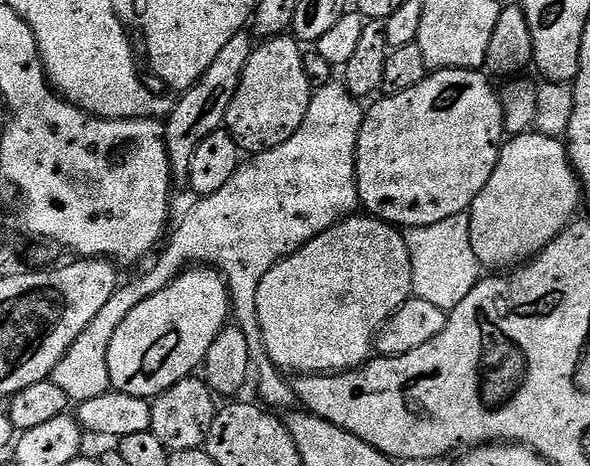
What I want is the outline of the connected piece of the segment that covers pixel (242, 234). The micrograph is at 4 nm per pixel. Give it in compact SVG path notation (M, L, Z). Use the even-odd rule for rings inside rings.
M332 83L329 85L320 85L312 92L311 102L309 103L309 111L305 111L305 120L301 122L301 127L297 127L297 131L293 135L289 135L289 139L285 139L285 143L281 143L281 147L270 149L264 153L254 154L250 159L244 160L238 171L233 175L233 179L229 179L229 183L225 183L225 187L221 187L221 191L217 191L213 195L196 200L196 205L191 205L187 209L187 214L179 221L179 226L170 230L169 236L166 238L165 244L162 246L161 252L158 254L159 262L148 271L144 277L139 277L136 281L131 281L128 285L120 284L113 299L109 299L109 303L105 303L105 307L101 307L101 315L97 315L97 319L93 319L93 323L89 323L89 327L85 327L85 331L81 331L81 335L77 335L77 339L73 343L73 347L69 347L69 351L65 355L65 359L61 359L61 363L57 363L57 367L52 371L50 380L65 393L71 403L80 403L95 399L97 396L105 395L111 389L111 380L109 379L109 343L113 339L113 335L117 331L117 327L121 327L121 323L125 323L125 315L129 315L129 311L133 311L133 307L137 307L137 303L141 303L145 299L149 299L153 295L157 295L157 291L161 291L173 281L182 275L183 270L188 268L192 263L198 263L203 267L216 269L223 276L227 283L227 292L231 294L231 313L233 314L234 324L239 326L242 333L256 333L261 331L261 323L257 319L257 287L261 287L261 279L269 272L273 266L282 261L284 257L292 257L301 247L305 247L305 243L309 243L317 235L321 235L325 231L329 231L329 227L333 227L337 223L341 223L346 217L356 216L357 210L360 208L359 188L357 187L357 179L355 178L355 152L357 151L357 139L361 131L361 123L365 112L364 106L356 98L351 96L349 90L342 83Z

